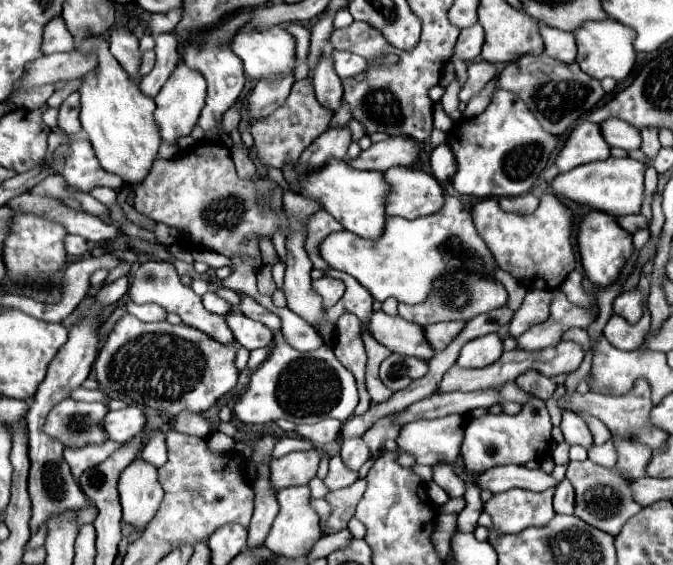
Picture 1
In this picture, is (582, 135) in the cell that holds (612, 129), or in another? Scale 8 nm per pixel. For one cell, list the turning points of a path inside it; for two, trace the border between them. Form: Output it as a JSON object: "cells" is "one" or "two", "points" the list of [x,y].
{"cells":"two","points":[[600,125],[603,136],[607,141],[607,144],[609,144],[609,146],[612,148]]}

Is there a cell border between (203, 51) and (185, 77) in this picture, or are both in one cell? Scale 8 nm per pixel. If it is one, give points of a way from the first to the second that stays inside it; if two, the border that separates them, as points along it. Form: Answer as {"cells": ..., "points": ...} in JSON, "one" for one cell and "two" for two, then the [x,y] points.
{"cells":"two","points":[[181,60],[192,69],[198,70],[206,80],[205,107],[201,110],[198,124]]}

